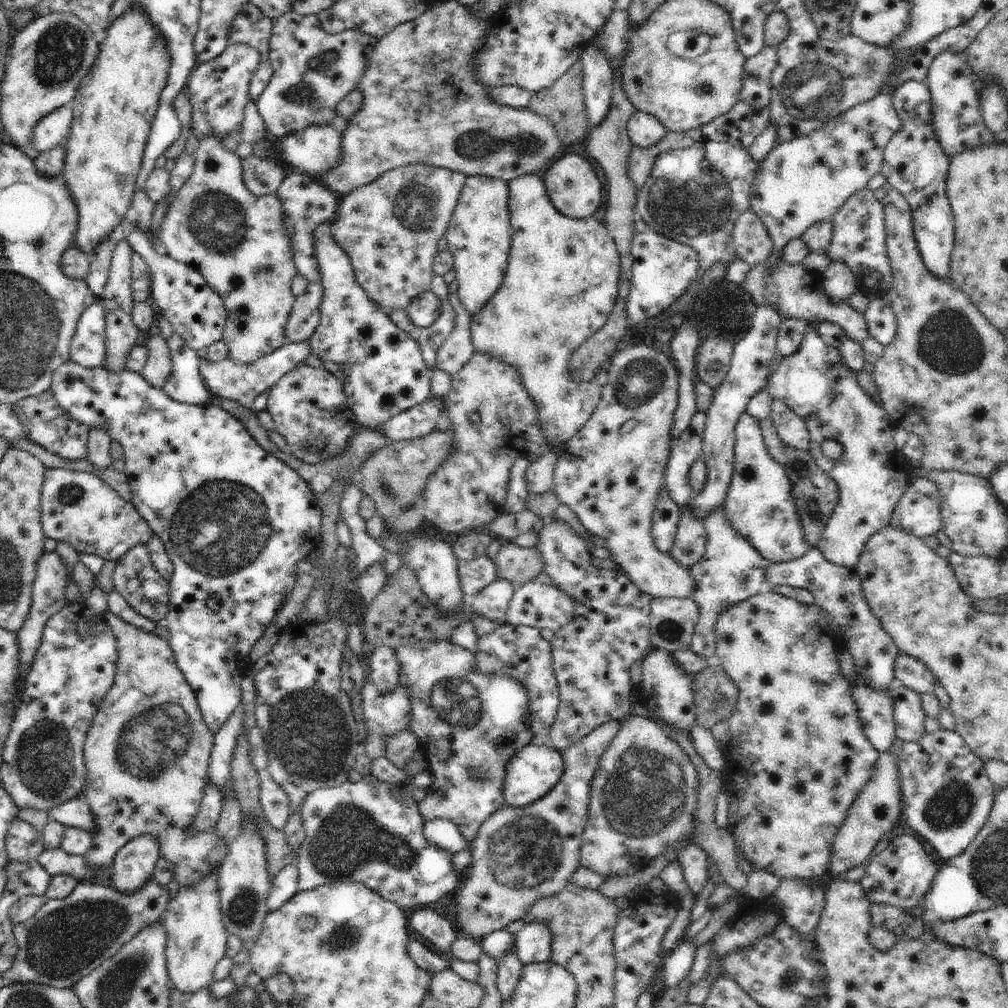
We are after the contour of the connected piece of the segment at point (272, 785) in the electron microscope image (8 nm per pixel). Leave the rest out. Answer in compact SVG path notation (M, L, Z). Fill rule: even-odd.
M272 779L261 781L259 801L266 822L272 828L283 831L291 813L286 791Z

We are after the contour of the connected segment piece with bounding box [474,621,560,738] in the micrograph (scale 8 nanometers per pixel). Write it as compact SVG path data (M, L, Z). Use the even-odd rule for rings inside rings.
M507 621L502 623L492 634L480 636L476 640L478 652L474 652L478 672L490 676L510 676L518 680L528 695L530 712L530 732L532 738L550 734L560 702L558 683L553 671L552 644L540 635L540 630L532 626L514 626Z

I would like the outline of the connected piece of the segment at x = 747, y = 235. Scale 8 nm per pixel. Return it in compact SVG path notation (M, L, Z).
M748 210L736 221L731 248L734 249L736 259L754 266L768 260L770 254L774 252L774 242L762 220Z

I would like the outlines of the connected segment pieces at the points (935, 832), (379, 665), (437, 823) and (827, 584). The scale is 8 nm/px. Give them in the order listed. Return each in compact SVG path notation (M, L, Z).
M942 728L932 734L924 733L918 742L904 741L896 760L902 790L902 814L906 824L930 843L942 861L948 862L960 856L986 824L992 810L995 790L984 770L984 763L970 750L960 734Z
M388 646L376 647L370 656L368 666L370 666L370 674L367 680L372 682L378 692L388 694L398 688L400 664L396 660L394 649Z
M432 819L432 822L425 822L422 830L428 844L438 846L450 854L464 853L469 848L469 843L460 834L458 826L447 820Z
M812 547L812 550L808 550L804 556L796 560L770 563L766 568L764 583L767 588L789 586L808 589L813 594L815 603L826 612L832 634L840 635L846 650L854 658L855 666L858 666L858 670L862 670L868 684L876 690L888 690L889 687L893 689L892 686L896 684L893 668L900 650L868 606L855 567L848 568L828 562L818 547Z

